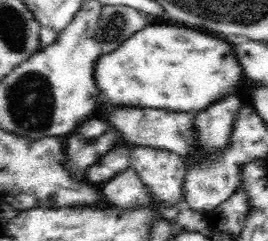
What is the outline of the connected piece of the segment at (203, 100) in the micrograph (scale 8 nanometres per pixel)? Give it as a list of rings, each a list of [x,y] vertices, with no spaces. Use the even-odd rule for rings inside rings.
[[[146,26],[95,62],[96,84],[112,106],[204,110],[220,94],[241,94],[245,78],[233,47],[180,26]]]

